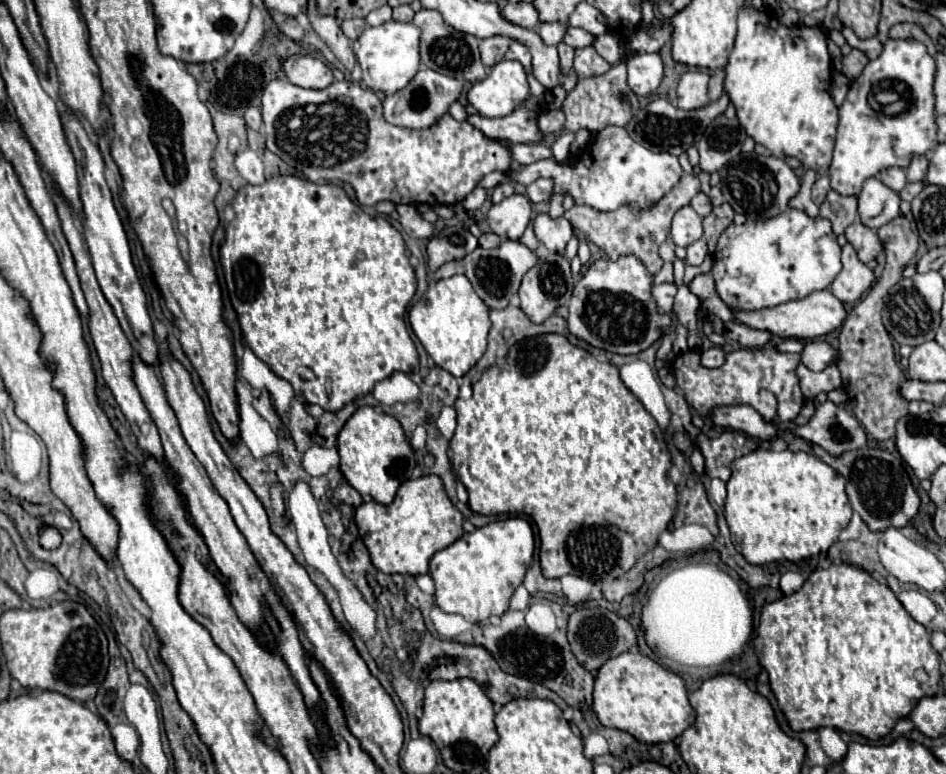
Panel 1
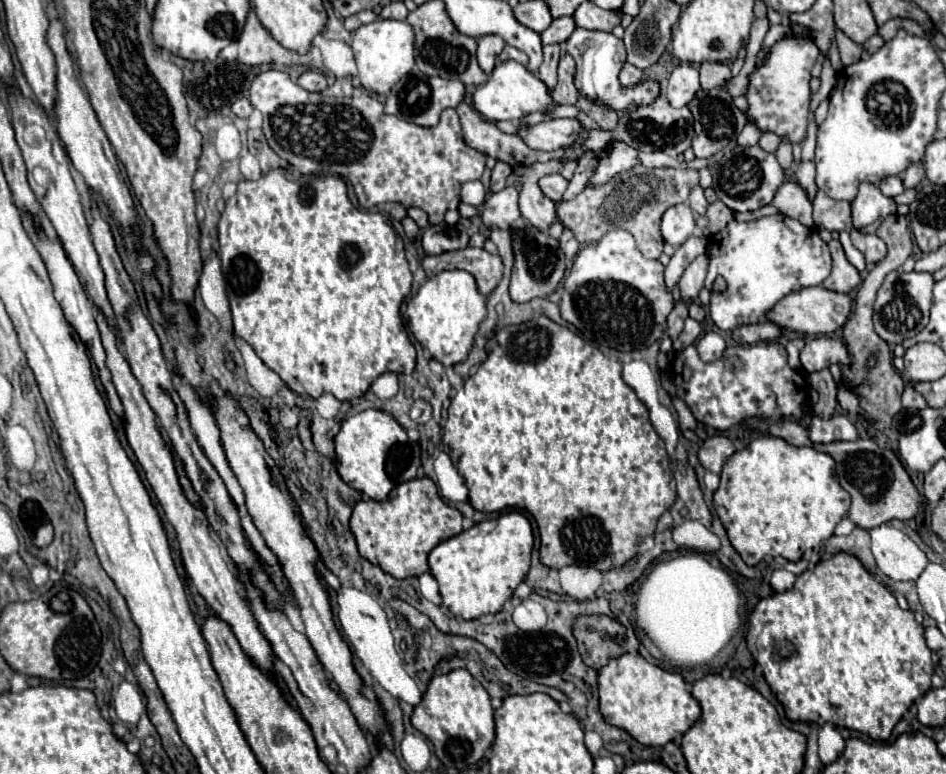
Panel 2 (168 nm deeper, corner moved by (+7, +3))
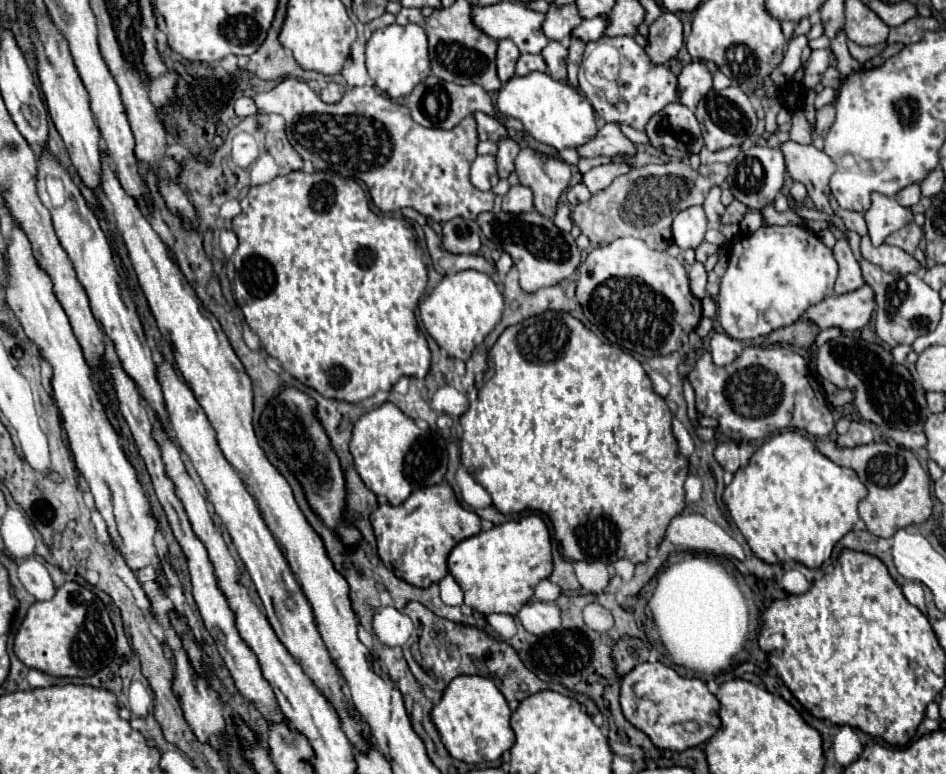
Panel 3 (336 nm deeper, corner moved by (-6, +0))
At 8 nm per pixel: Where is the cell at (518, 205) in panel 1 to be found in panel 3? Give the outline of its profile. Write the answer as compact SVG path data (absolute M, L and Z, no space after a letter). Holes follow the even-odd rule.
M510 185L508 193L504 195L502 209L508 211L508 213L532 211L534 203L532 203L532 191L530 191L530 187L526 187L526 185Z

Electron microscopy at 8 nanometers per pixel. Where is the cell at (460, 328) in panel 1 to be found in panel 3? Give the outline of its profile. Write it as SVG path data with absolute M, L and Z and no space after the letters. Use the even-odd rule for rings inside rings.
M466 269L454 275L446 275L436 289L420 303L420 317L426 331L434 341L448 351L450 357L466 361L470 353L486 339L486 335L500 321L504 309L504 297L490 275Z

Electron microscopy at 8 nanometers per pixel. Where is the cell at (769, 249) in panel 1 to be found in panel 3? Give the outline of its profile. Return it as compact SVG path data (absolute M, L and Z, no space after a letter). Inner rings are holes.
M800 225L760 227L730 245L728 269L718 293L718 321L738 341L768 335L792 325L810 305L834 293L838 263L818 235Z

